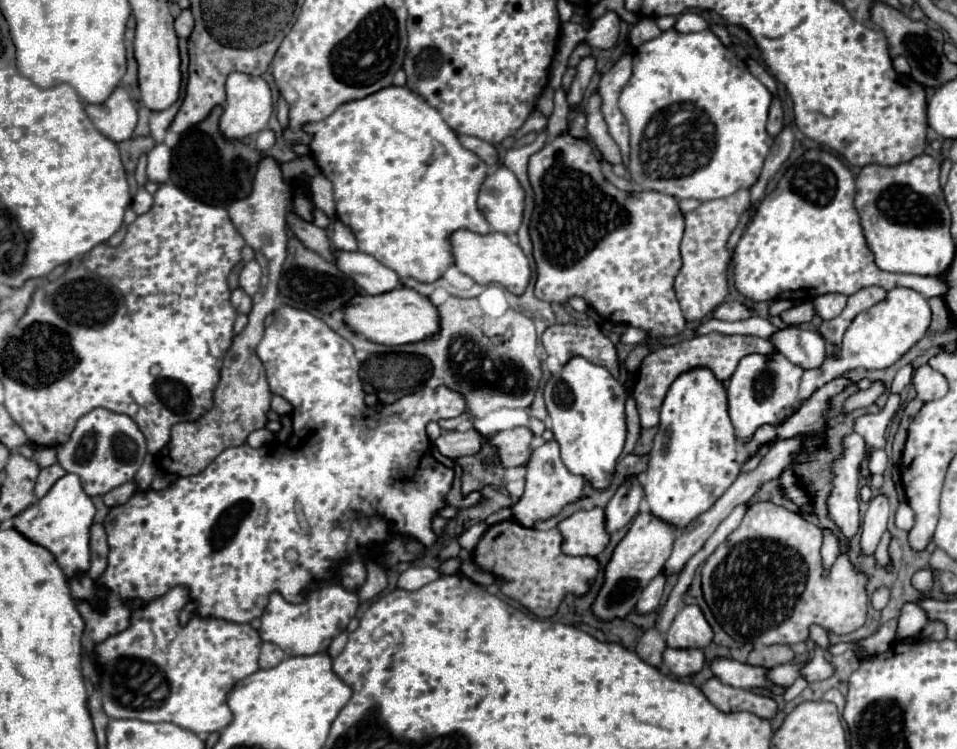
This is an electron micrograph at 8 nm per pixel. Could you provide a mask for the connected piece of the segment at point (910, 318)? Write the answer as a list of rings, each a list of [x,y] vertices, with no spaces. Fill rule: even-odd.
[[[897,287],[897,289],[889,291],[881,303],[859,313],[853,319],[853,323],[849,325],[845,337],[843,337],[843,345],[841,345],[843,355],[841,357],[829,357],[819,369],[811,369],[811,371],[803,373],[799,395],[797,395],[797,405],[787,411],[785,419],[793,411],[797,411],[797,407],[805,399],[809,399],[813,395],[813,391],[817,391],[819,387],[823,387],[831,379],[841,377],[845,371],[859,369],[859,367],[861,369],[887,369],[887,367],[891,367],[927,333],[929,323],[931,323],[931,309],[929,309],[927,299],[921,293],[904,287]],[[877,335],[891,335],[891,337],[877,337]]]

